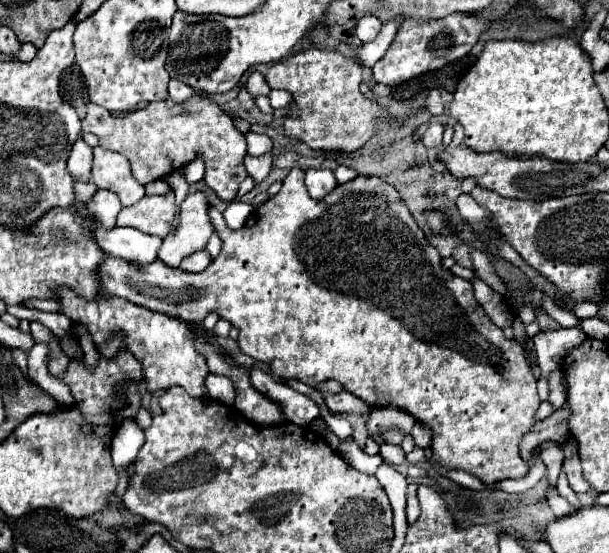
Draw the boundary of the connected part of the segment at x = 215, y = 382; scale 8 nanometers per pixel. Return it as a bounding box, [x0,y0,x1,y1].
[207,375,235,405]

